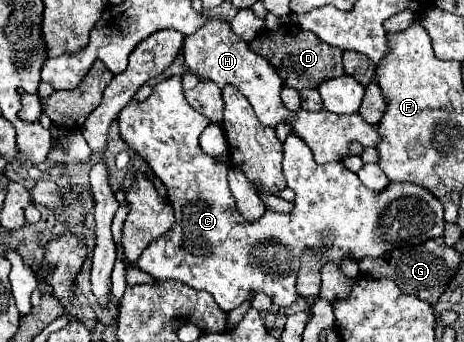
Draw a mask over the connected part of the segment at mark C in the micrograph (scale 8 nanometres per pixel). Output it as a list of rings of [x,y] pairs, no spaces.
[[[172,76],[162,80],[152,88],[152,96],[144,102],[130,102],[118,116],[122,138],[130,148],[134,148],[152,168],[152,172],[164,182],[168,188],[168,200],[172,202],[176,222],[172,230],[164,236],[154,240],[134,262],[134,268],[150,274],[156,280],[180,280],[190,288],[206,290],[212,294],[216,304],[230,312],[238,308],[242,302],[250,300],[252,294],[264,292],[272,298],[272,302],[280,308],[288,308],[300,296],[296,290],[296,276],[302,266],[302,252],[304,250],[320,250],[324,262],[340,264],[344,258],[352,258],[360,262],[362,258],[380,258],[394,248],[422,244],[430,238],[444,234],[444,214],[442,204],[436,196],[418,184],[412,182],[390,182],[384,190],[374,192],[368,190],[360,178],[348,170],[342,162],[332,164],[316,164],[308,146],[290,134],[284,142],[284,162],[282,172],[286,178],[286,186],[296,192],[294,208],[290,214],[280,214],[266,210],[258,220],[248,222],[236,208],[236,200],[228,188],[226,180],[226,164],[218,162],[216,158],[202,152],[198,144],[198,136],[210,124],[200,112],[192,110],[184,98],[182,90],[182,76]]]

